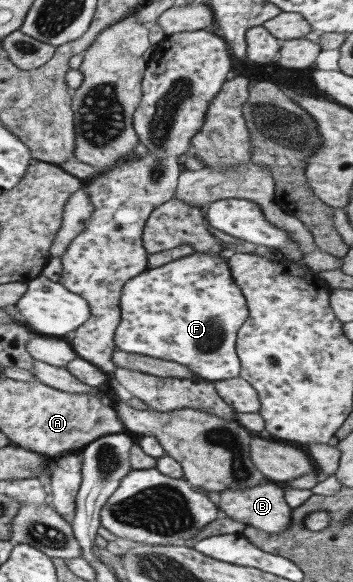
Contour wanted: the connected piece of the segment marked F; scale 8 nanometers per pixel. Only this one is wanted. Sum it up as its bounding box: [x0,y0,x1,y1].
[114,250,249,383]

